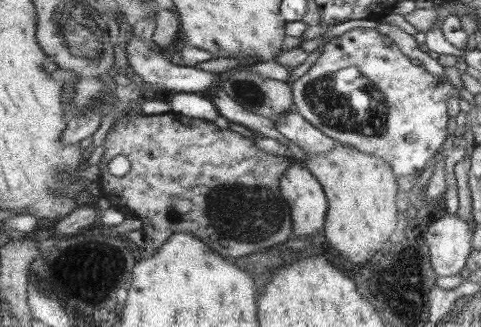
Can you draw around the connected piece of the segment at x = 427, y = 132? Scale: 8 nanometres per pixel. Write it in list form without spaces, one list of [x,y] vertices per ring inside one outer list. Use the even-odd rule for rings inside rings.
[[[357,27],[326,41],[312,66],[290,83],[293,109],[328,138],[356,147],[362,153],[376,155],[390,165],[394,175],[404,176],[422,170],[426,160],[442,146],[448,122],[446,92],[460,98],[458,89],[448,84],[448,80],[444,80],[444,92],[436,92],[440,84],[436,77],[420,65],[410,64],[408,57],[386,35],[376,29]]]

